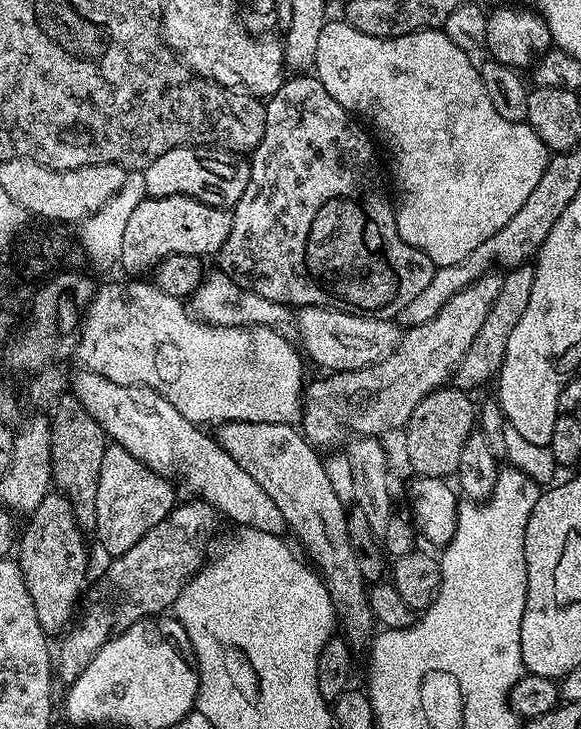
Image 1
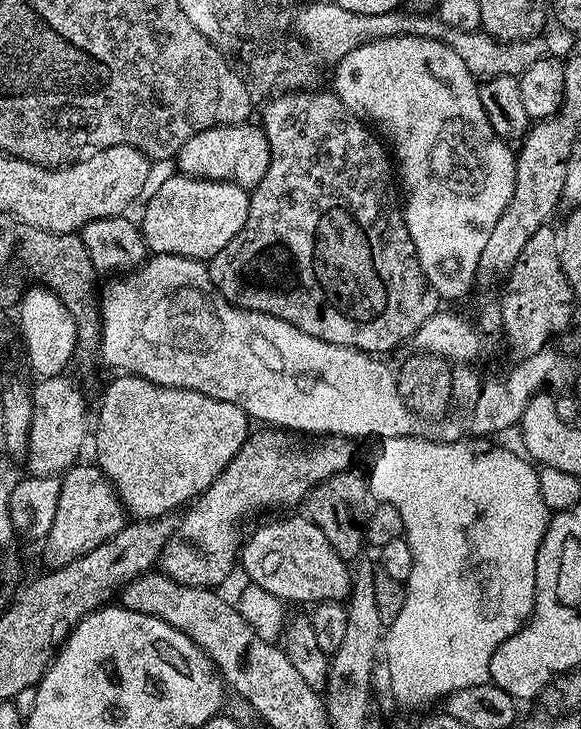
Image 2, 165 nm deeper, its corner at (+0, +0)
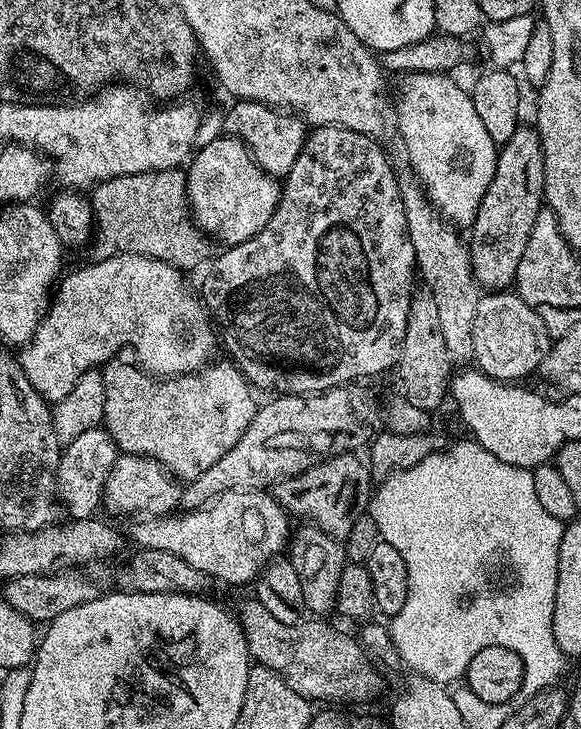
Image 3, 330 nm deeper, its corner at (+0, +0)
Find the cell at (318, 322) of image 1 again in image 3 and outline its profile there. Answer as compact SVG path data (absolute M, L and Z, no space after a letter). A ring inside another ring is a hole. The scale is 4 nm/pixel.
M489 291L481 295L478 310L474 313L474 364L479 371L491 380L523 381L520 380L523 376L543 365L549 347L550 334L542 318L538 318L515 291Z

